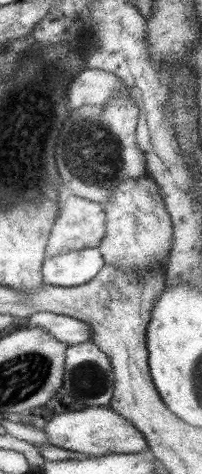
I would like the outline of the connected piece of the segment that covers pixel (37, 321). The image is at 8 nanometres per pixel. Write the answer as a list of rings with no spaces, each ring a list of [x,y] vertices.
[[[35,312],[29,315],[31,327],[38,327],[61,343],[73,345],[89,341],[89,324],[53,312]]]

